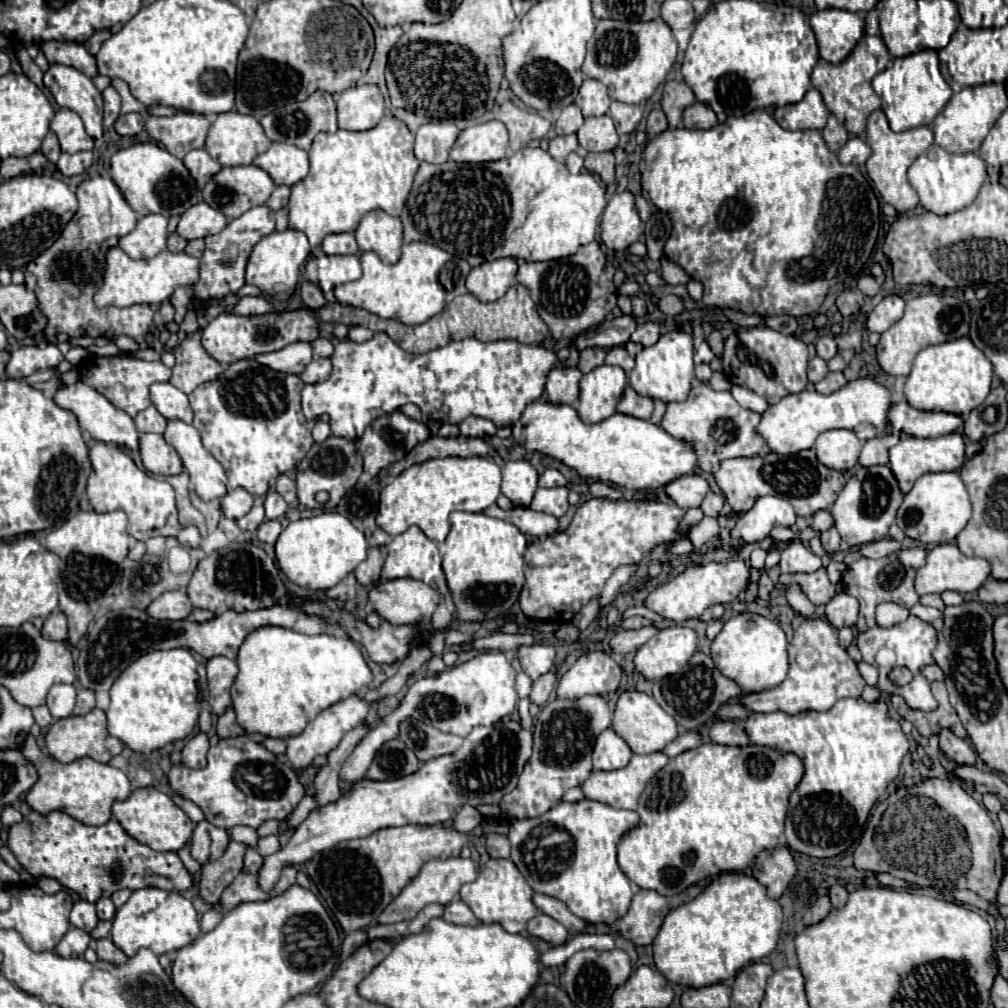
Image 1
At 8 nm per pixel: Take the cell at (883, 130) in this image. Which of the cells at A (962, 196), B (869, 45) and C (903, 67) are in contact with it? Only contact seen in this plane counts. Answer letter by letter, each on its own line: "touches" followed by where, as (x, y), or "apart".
A: touches (907, 175)
B: touches (867, 119)
C: touches (899, 131)

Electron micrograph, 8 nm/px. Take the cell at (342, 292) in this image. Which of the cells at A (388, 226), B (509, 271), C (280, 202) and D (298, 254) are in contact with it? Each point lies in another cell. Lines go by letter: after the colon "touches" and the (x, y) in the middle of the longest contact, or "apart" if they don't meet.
A: touches (380, 258)
B: touches (465, 280)
C: apart
D: apart

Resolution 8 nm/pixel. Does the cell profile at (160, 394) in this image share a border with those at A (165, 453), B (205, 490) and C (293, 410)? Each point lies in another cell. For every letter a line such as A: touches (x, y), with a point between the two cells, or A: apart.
A: apart
B: touches (180, 419)
C: touches (191, 408)

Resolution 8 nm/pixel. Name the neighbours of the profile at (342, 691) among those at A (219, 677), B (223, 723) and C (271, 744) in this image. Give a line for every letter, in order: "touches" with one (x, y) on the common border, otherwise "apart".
A: touches (233, 682)
B: touches (236, 719)
C: touches (275, 737)

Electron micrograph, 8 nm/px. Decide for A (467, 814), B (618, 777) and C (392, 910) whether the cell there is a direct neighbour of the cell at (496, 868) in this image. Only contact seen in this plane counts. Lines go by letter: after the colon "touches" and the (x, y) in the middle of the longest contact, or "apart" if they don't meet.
A: apart
B: apart
C: touches (469, 881)

